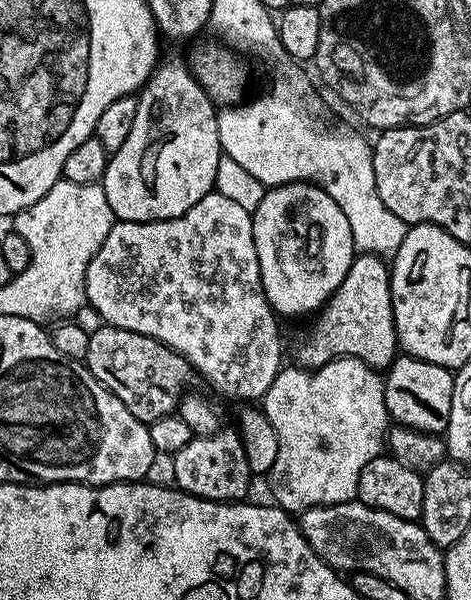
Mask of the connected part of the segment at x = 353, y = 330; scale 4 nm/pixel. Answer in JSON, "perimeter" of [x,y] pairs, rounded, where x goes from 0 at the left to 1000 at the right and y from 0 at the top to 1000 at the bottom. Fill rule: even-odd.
{"perimeter":[[[790,422],[754,427],[730,472],[722,472],[692,507],[673,517],[667,543],[635,572],[635,610],[665,618],[711,595],[766,595],[792,615],[817,618],[828,613],[849,577],[832,525],[828,450],[822,437],[811,435],[817,433],[809,427]]]}

